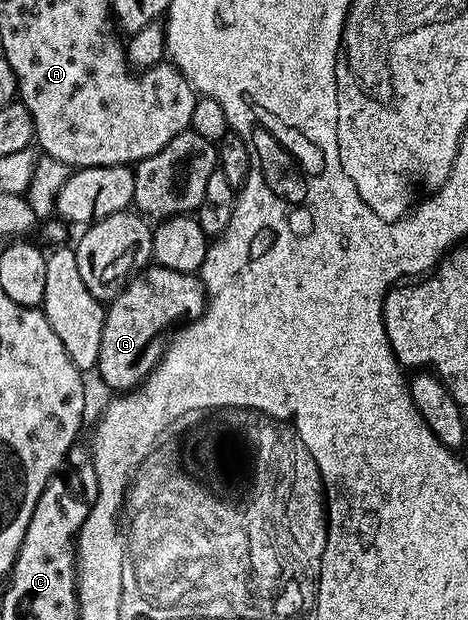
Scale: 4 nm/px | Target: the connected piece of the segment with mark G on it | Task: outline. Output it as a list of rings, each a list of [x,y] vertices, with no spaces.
[[[156,264],[138,273],[106,306],[97,366],[100,379],[119,395],[138,389],[163,358],[163,336],[196,321],[207,309],[207,299],[202,276]]]

